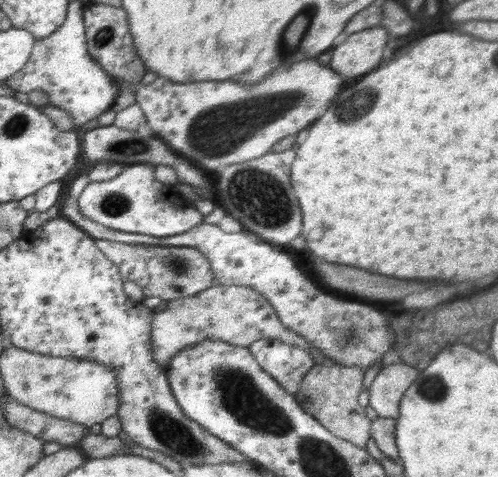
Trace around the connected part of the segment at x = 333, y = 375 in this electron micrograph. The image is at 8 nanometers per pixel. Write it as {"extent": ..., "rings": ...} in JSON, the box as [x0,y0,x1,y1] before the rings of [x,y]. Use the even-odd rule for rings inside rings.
{"extent":[295,364,371,448],"rings":[[[314,364],[301,379],[295,398],[305,412],[315,417],[333,435],[366,448],[366,442],[371,437],[371,421],[358,401],[364,375],[364,369],[359,366]]]}

